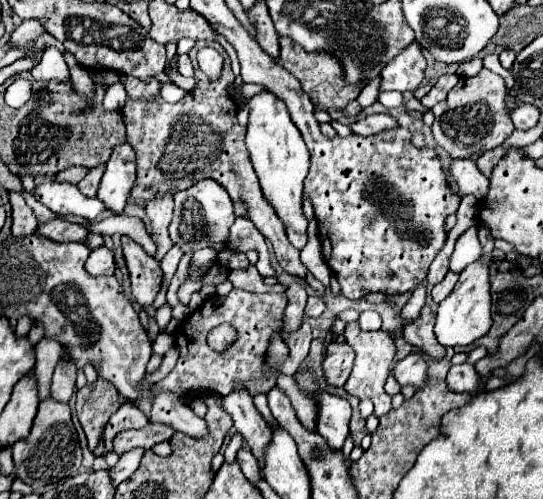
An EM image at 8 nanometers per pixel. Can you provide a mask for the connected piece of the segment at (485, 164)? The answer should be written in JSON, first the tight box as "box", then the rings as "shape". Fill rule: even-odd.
{"box":[475,147,505,177],"shape":[[[497,147],[497,149],[485,151],[485,153],[483,153],[475,163],[477,163],[479,171],[481,171],[485,177],[489,177],[489,175],[491,175],[491,169],[497,165],[497,161],[499,161],[503,155],[505,155],[505,149]]]}

